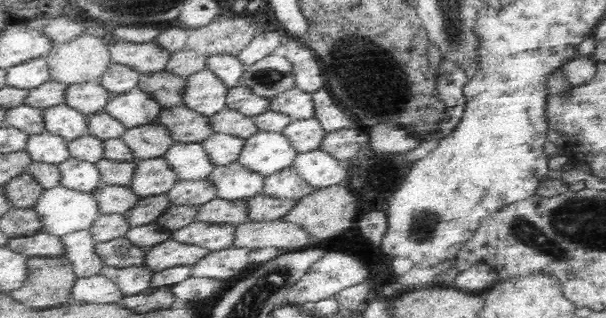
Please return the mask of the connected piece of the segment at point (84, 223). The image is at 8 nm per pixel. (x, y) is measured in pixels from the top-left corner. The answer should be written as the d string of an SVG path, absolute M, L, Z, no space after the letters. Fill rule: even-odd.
M61 185L44 190L35 209L43 222L41 232L60 237L72 232L89 231L101 216L99 201L92 193L79 192Z

